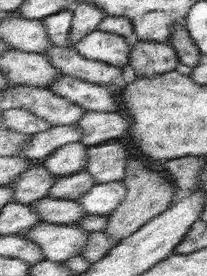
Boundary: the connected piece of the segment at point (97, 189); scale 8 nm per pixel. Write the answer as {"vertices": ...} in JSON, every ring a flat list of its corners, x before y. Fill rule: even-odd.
{"vertices":[[122,182,96,184,76,202,86,210,86,215,110,215,126,197,126,185]]}

